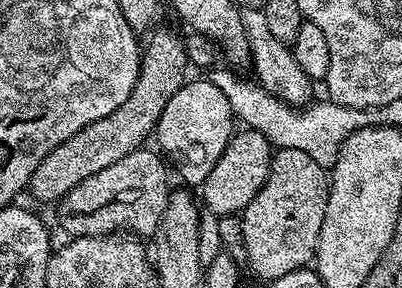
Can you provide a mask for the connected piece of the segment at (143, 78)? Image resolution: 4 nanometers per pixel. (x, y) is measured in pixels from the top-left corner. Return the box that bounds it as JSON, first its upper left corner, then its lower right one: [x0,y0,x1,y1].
[30,29,190,205]

